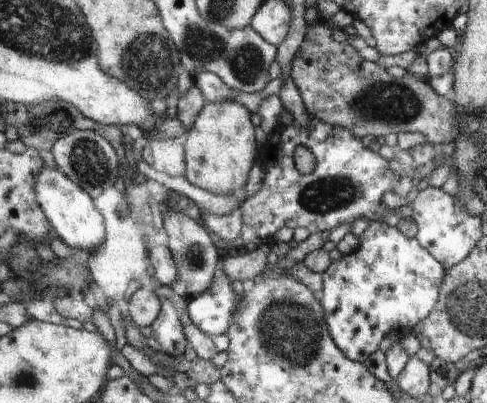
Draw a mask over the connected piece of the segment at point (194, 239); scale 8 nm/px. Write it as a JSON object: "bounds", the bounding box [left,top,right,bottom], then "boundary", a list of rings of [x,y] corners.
{"bounds":[162,208,221,299],"boundary":[[[165,208],[162,212],[164,218],[163,227],[168,234],[168,248],[175,257],[176,266],[179,269],[179,277],[170,286],[178,296],[193,299],[198,294],[208,290],[208,286],[214,280],[214,270],[220,267],[221,259],[218,249],[212,239],[200,224],[196,223],[184,210],[171,210]]]}

